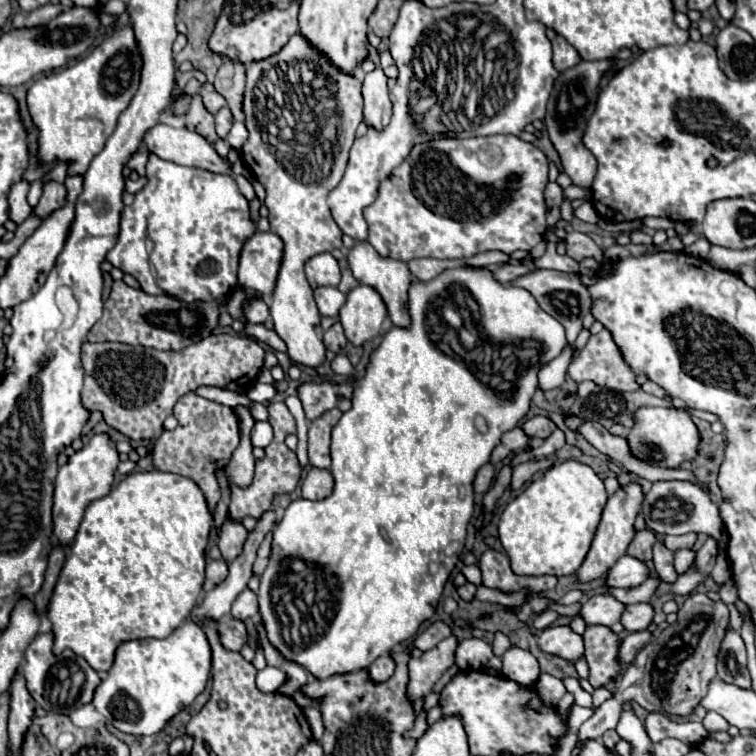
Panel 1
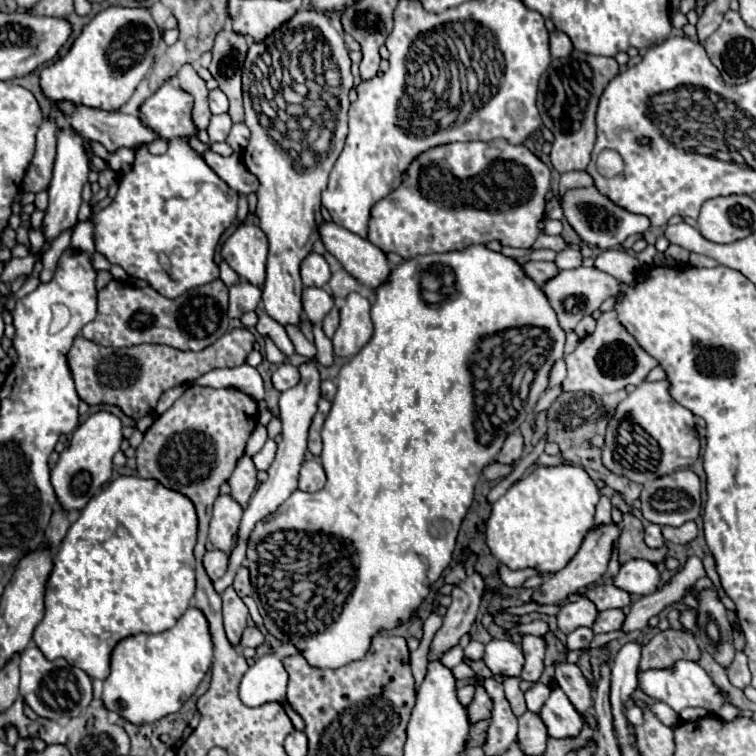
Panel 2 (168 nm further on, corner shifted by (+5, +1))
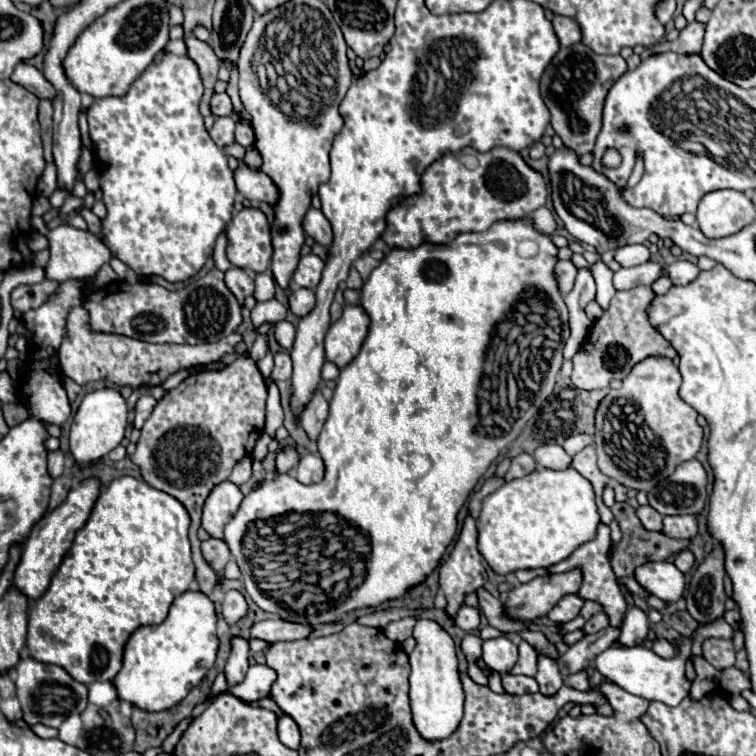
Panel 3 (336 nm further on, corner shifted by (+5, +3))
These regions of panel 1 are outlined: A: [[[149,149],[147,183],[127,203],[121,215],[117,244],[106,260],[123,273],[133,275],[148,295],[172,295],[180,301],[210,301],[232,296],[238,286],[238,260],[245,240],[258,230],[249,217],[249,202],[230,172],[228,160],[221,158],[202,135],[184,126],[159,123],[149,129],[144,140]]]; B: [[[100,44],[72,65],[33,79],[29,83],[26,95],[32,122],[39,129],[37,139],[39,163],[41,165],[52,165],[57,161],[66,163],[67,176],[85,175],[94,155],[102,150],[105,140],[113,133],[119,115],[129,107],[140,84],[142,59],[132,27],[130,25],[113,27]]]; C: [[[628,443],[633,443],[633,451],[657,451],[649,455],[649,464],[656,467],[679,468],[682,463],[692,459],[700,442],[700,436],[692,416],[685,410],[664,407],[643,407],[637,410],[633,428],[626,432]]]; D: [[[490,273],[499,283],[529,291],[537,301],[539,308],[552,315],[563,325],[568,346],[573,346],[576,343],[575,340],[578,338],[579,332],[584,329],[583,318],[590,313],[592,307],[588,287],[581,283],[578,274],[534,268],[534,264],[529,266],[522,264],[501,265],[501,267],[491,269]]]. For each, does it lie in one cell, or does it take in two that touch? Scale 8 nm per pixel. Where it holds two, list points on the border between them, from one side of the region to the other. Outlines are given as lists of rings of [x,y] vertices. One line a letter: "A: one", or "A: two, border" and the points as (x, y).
A: two, border (150, 154), (157, 154), (163, 159), (179, 164), (196, 166), (214, 172), (230, 173)
B: one
C: one
D: two, border (534, 268), (514, 278), (508, 284)

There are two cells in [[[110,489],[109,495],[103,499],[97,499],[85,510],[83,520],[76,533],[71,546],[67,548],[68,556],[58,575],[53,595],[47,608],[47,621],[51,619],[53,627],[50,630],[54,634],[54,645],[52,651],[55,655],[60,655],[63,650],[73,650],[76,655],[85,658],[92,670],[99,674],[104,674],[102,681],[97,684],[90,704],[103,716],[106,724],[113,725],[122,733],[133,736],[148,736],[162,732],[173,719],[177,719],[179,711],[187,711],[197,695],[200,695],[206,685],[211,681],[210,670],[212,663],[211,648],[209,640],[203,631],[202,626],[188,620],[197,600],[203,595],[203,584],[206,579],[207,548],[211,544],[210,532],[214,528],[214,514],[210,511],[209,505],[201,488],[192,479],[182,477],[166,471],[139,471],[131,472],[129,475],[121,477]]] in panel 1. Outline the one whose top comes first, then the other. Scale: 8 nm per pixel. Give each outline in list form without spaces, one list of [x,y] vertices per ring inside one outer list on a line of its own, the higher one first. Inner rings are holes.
[[[136,469],[119,480],[121,483],[115,482],[109,495],[92,501],[85,510],[76,537],[67,548],[68,556],[46,612],[47,621],[51,619],[53,623],[53,627],[50,626],[55,636],[53,653],[60,655],[63,650],[73,650],[99,674],[109,672],[121,643],[165,639],[188,620],[195,603],[203,595],[206,552],[214,528],[214,514],[203,491],[192,479],[156,469]]]
[[[184,620],[165,639],[125,641],[116,649],[113,666],[97,684],[90,704],[106,724],[122,733],[148,736],[162,732],[179,711],[187,711],[197,695],[211,681],[212,663],[209,640],[202,626]]]

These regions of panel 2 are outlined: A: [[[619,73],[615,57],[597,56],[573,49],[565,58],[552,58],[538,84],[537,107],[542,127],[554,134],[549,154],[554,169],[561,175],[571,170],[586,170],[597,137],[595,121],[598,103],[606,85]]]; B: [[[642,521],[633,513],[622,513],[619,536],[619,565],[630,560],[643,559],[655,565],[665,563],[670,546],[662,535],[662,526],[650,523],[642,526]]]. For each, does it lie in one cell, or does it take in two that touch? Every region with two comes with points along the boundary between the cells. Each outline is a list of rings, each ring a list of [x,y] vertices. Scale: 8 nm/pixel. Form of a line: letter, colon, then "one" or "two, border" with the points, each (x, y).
A: one
B: two, border (645, 527), (643, 529), (643, 540), (650, 547), (654, 548), (665, 544)

